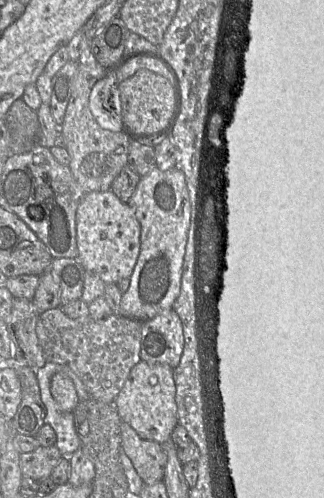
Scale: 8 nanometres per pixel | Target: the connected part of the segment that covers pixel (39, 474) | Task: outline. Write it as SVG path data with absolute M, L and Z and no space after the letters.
M56 445L39 446L33 452L20 454L20 467L23 476L41 480L51 476L53 469L63 457Z

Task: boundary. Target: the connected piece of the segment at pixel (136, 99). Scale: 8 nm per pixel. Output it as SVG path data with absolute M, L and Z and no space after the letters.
M140 68L119 83L119 91L124 119L132 130L149 135L166 125L174 104L173 87L168 79L146 68Z

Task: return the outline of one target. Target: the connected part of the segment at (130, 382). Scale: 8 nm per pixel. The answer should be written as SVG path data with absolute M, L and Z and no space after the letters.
M140 360L131 368L113 405L120 420L128 424L140 438L161 445L168 444L173 429L178 425L173 369L168 365Z

